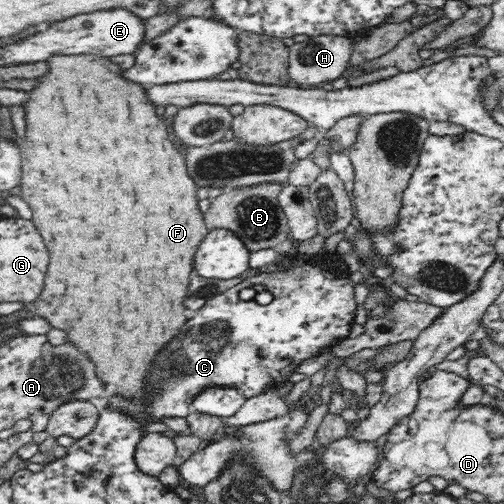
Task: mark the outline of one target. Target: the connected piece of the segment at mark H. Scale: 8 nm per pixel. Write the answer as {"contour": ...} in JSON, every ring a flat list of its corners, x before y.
{"contour":[[320,35,307,41,296,42,289,46,290,56,287,73,292,82,300,86,320,86,322,82,333,81,346,74,346,64,353,52,349,37,336,35]]}

